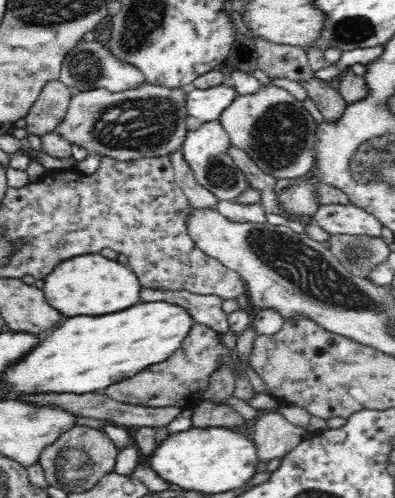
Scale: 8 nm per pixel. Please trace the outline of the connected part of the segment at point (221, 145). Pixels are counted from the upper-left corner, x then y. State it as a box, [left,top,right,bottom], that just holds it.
[181,120,251,203]

